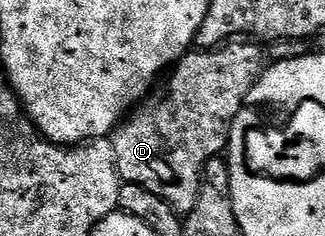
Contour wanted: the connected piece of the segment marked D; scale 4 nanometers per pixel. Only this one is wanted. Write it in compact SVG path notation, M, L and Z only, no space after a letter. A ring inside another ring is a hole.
M232 40L214 50L197 49L189 52L171 67L167 75L168 83L149 93L135 107L131 117L117 126L111 135L116 167L125 183L138 184L154 192L154 196L162 196L162 200L166 200L166 204L173 206L181 216L192 211L200 195L200 181L204 178L208 161L225 153L236 117L240 115L240 110L247 103L248 94L265 69L264 54L256 46L259 45L252 40Z

